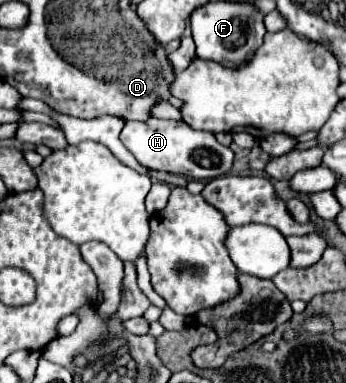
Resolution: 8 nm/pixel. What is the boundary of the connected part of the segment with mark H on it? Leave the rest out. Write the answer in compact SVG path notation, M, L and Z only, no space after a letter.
M148 119L148 121L128 121L120 135L126 149L146 167L166 173L180 173L190 179L216 179L230 171L234 153L230 147L224 147L216 141L214 133L208 131L194 131L184 121L170 121L170 119Z

